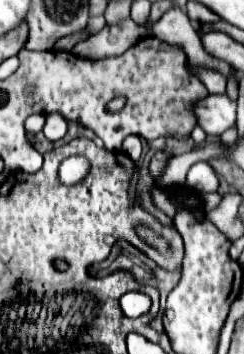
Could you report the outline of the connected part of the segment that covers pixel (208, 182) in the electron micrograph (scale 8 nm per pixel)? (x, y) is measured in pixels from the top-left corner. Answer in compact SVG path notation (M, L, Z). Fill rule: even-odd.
M197 162L191 166L189 174L187 174L187 188L191 188L197 194L205 194L205 192L217 192L219 188L219 180L215 170L207 164L207 162Z

